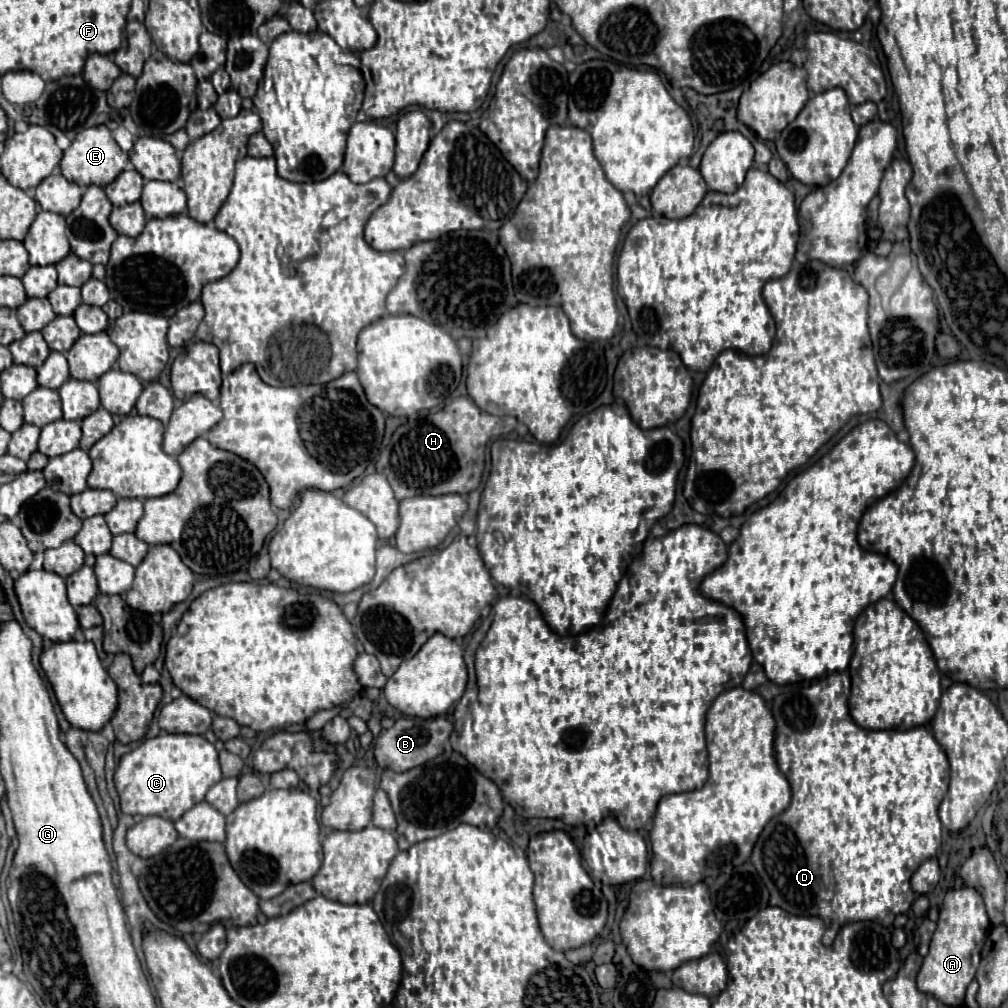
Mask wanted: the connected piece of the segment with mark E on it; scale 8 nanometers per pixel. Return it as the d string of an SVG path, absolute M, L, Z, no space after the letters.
M94 126L94 128L82 130L74 138L72 146L64 152L60 170L70 182L76 182L78 186L92 186L92 184L106 186L126 168L126 164L128 164L128 154L124 154L120 150L120 146L114 142L110 130L106 126Z

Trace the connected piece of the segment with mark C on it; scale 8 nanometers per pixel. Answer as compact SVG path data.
M168 734L144 740L138 748L124 754L114 774L120 794L120 808L132 816L162 816L178 820L194 804L202 802L208 788L222 780L218 750L198 734Z

